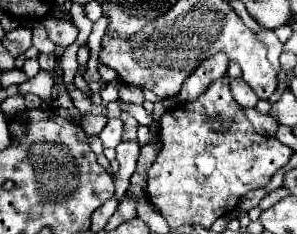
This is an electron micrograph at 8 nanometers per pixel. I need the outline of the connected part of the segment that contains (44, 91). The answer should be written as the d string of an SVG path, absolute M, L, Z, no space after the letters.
M42 70L36 78L32 78L32 80L24 82L24 84L20 84L20 90L18 90L18 94L20 94L20 96L35 94L41 98L43 103L48 105L51 105L53 102L51 92L52 78L50 78L50 74L48 74L46 70Z

